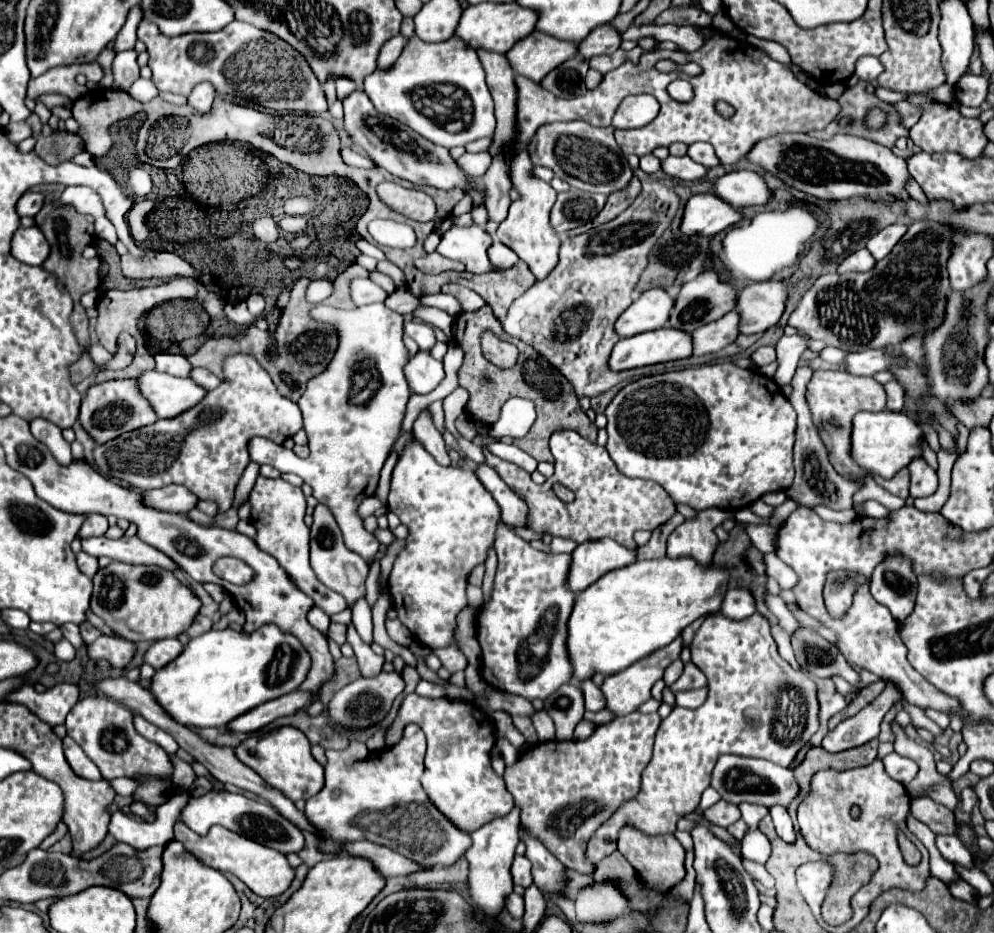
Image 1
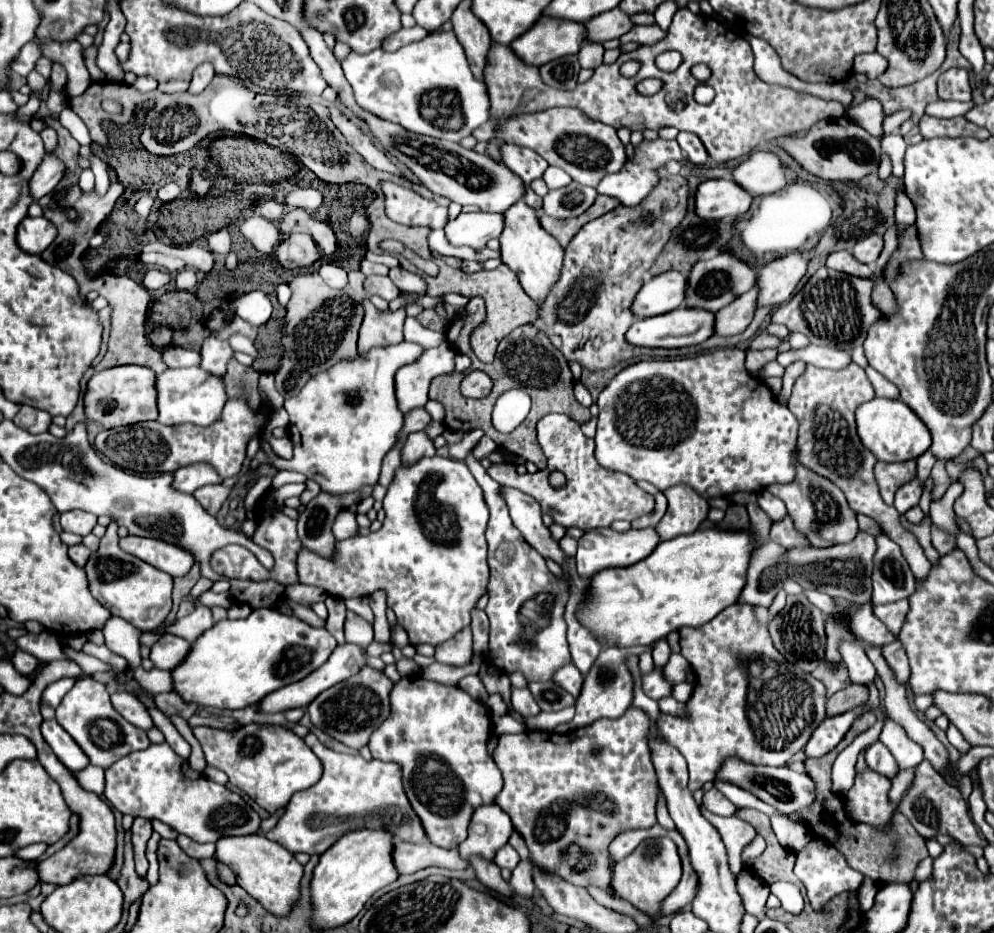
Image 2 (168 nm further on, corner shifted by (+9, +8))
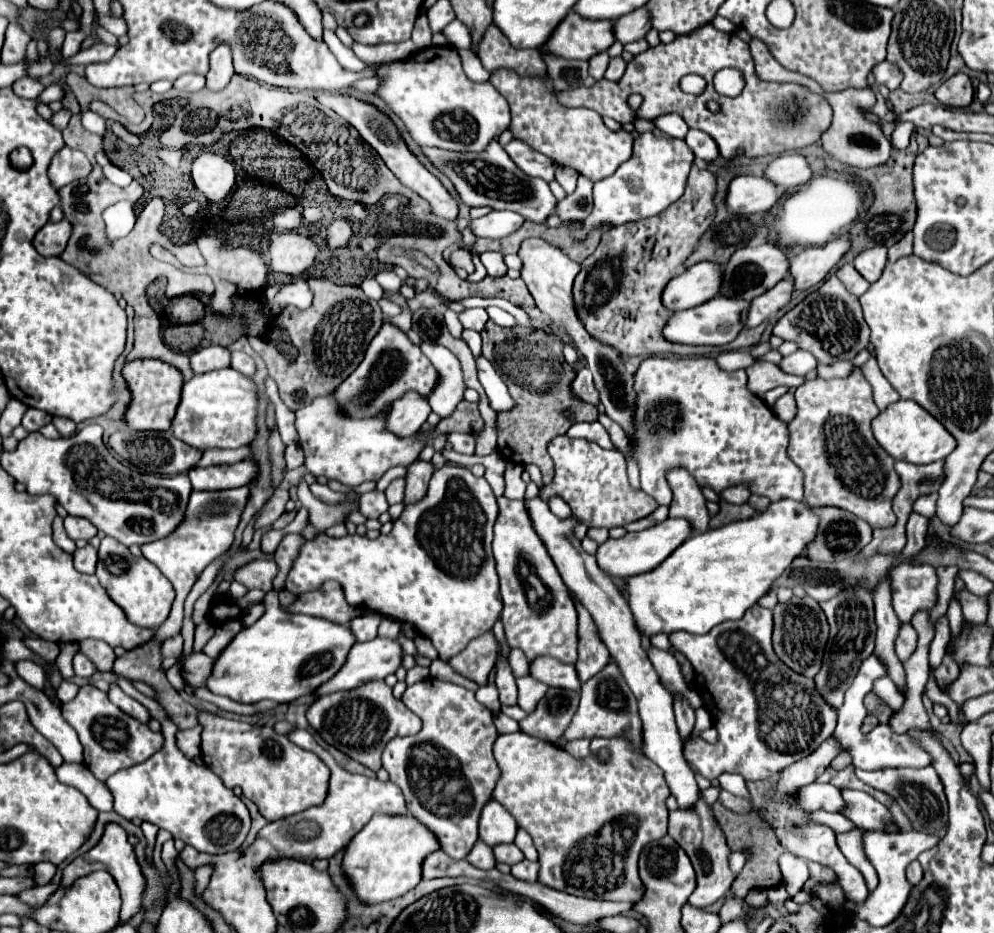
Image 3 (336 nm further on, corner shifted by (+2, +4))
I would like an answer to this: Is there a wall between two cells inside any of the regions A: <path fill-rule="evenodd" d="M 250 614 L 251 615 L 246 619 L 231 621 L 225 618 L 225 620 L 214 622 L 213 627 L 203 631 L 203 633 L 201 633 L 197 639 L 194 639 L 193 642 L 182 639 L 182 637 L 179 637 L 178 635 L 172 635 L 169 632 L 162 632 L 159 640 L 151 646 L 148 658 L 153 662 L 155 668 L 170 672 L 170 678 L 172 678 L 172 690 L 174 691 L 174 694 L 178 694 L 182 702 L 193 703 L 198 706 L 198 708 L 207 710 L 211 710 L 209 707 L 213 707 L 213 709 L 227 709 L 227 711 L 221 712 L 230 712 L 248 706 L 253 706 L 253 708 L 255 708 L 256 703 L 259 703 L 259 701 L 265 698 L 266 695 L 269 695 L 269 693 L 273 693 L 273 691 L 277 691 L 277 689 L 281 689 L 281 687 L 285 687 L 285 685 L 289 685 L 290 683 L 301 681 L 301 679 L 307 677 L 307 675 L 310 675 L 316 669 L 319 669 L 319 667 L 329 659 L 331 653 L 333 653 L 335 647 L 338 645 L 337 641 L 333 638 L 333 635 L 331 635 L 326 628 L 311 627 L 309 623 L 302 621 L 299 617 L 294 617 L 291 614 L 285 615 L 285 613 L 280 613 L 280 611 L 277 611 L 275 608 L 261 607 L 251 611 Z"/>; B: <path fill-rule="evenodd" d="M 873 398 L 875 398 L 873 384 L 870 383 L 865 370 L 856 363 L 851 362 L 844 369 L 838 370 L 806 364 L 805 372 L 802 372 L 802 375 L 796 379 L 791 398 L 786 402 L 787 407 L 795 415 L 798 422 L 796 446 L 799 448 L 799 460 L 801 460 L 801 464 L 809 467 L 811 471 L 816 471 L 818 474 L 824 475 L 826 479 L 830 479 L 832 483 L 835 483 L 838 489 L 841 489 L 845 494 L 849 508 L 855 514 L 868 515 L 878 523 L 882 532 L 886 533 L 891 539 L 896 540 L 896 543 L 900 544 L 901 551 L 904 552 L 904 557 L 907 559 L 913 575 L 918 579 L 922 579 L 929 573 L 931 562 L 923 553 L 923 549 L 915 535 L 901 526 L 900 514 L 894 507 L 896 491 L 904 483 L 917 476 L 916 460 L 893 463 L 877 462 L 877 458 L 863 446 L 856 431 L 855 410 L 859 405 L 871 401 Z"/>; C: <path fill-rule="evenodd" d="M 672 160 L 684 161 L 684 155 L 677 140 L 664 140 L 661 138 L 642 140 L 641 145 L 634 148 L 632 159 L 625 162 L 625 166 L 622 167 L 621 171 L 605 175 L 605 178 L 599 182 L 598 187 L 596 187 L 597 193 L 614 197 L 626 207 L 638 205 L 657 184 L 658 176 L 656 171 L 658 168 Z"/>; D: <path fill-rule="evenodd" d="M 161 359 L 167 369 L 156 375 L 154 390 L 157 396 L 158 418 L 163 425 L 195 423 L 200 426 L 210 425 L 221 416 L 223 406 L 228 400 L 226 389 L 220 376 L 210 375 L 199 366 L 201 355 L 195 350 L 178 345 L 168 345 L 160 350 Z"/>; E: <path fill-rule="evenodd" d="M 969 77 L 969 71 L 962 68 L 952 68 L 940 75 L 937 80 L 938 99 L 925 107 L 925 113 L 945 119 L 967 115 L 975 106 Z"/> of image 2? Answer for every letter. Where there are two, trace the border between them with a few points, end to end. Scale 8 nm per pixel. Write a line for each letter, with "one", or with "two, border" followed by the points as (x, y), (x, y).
A: two, border (190, 642), (184, 657), (169, 671)
B: two, border (878, 462), (873, 467), (877, 489), (882, 500), (886, 504), (893, 506)
C: one
D: two, border (198, 366), (182, 367), (167, 368)
E: two, border (938, 98), (957, 101), (971, 100)

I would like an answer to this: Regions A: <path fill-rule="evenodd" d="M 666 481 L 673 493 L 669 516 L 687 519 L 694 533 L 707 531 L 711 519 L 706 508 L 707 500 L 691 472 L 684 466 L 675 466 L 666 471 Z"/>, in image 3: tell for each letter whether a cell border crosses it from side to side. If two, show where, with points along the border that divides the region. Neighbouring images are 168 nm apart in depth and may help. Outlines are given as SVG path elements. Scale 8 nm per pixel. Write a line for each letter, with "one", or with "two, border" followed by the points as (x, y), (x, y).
A: one

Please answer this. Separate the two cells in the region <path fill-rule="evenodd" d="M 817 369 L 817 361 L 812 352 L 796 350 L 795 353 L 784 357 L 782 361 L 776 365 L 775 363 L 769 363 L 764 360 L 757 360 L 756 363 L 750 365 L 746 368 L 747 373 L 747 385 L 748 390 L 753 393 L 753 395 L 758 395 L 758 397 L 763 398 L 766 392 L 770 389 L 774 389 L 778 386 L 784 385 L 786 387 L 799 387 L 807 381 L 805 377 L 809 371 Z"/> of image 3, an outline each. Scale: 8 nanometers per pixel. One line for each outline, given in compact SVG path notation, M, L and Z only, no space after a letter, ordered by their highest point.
M796 350L795 353L784 357L777 365L785 374L806 376L809 371L817 369L817 361L812 352Z
M757 360L746 368L748 390L763 398L766 392L778 386L799 387L807 381L805 376L785 374L775 363Z

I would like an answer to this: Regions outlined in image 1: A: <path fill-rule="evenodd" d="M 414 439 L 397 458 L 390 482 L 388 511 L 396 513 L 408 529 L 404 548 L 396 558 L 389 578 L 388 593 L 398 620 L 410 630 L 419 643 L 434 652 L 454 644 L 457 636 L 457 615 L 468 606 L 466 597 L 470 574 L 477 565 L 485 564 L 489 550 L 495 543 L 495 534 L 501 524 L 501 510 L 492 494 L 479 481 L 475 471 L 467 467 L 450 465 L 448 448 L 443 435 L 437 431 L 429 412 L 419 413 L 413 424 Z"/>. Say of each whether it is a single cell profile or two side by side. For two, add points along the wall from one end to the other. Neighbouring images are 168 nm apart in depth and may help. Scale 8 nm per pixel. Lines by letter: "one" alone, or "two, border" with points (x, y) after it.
A: two, border (414, 439), (438, 463), (449, 465)

